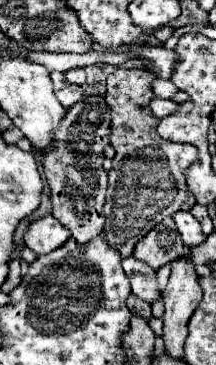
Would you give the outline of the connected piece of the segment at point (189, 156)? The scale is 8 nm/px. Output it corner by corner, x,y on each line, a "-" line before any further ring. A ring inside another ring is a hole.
116,69
108,77
108,91
104,95
112,109
110,145
116,151
114,165
108,171
104,235
122,257
132,255
136,243
164,217
196,203
186,187
186,169
196,161
198,151
190,143
168,143
168,139
160,139
156,131
160,119
150,111
154,79
156,75
148,69

